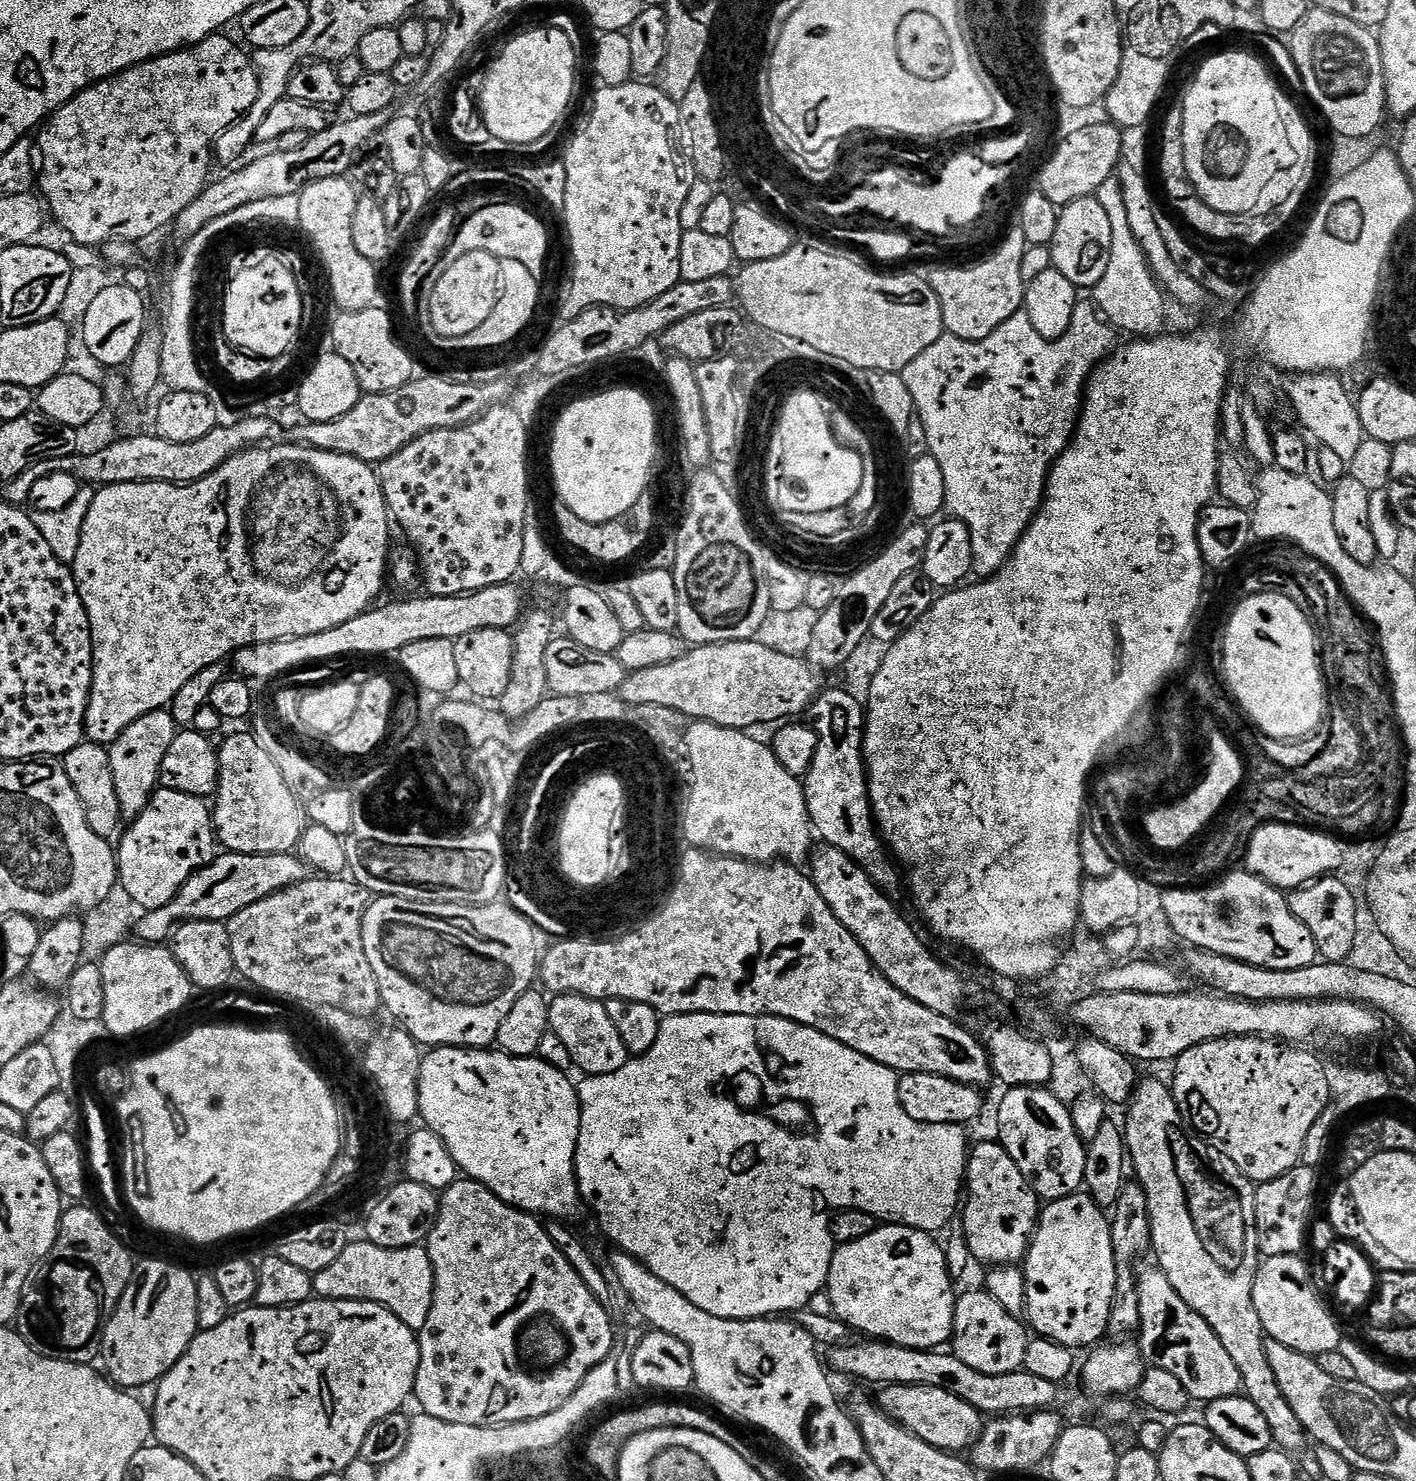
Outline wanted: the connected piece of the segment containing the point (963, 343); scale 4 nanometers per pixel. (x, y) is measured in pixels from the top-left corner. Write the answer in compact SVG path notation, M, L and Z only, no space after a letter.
M1081 299L1074 310L1074 318L1070 330L1061 340L1047 340L1034 330L1027 312L1021 310L1014 313L994 334L990 334L981 340L963 340L951 334L941 336L934 346L922 350L910 366L906 366L902 373L906 382L906 387L913 394L915 415L918 417L918 424L924 427L924 436L928 439L927 451L938 460L940 470L945 474L946 494L943 507L951 513L955 519L962 521L972 532L973 538L973 562L975 567L980 570L980 576L987 578L1003 568L1010 557L1012 551L1016 549L1016 543L1024 537L1024 531L1032 524L1032 519L1040 511L1040 505L1044 503L1044 493L1048 486L1048 476L1053 464L1065 448L1072 443L1072 437L1076 434L1076 426L1080 422L1080 414L1084 406L1084 397L1088 381L1092 379L1092 373L1096 371L1102 358L1107 357L1113 351L1112 344L1113 325L1109 324L1102 315L1099 308L1095 307L1091 299Z

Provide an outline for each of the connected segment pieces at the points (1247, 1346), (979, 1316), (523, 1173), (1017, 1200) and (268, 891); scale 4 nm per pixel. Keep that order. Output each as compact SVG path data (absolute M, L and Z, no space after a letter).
M1144 1079L1139 1081L1126 1110L1128 1125L1124 1124L1122 1128L1124 1143L1131 1167L1136 1167L1135 1179L1148 1199L1148 1221L1152 1224L1151 1251L1156 1252L1155 1263L1166 1274L1170 1286L1178 1290L1182 1302L1186 1302L1186 1306L1190 1306L1190 1310L1198 1313L1212 1327L1214 1334L1218 1334L1222 1346L1226 1346L1230 1358L1234 1358L1241 1371L1242 1384L1248 1387L1247 1399L1262 1410L1266 1422L1272 1427L1273 1437L1277 1441L1284 1440L1285 1449L1297 1450L1306 1441L1306 1433L1284 1401L1282 1390L1274 1380L1274 1370L1270 1370L1270 1362L1266 1358L1264 1327L1258 1318L1258 1310L1254 1310L1256 1272L1226 1268L1224 1264L1214 1262L1198 1238L1184 1204L1182 1188L1178 1184L1180 1178L1176 1178L1174 1164L1170 1160L1168 1132L1170 1124L1180 1124L1186 1119L1185 1113L1181 1112L1171 1087L1165 1081L1163 1084L1160 1080Z
M987 1290L959 1293L956 1301L956 1321L952 1327L951 1351L966 1366L982 1370L982 1374L1010 1374L1024 1367L1026 1350L1030 1339L1025 1325L1011 1316Z
M433 1047L429 1052L423 1057L417 1082L419 1119L442 1138L457 1169L467 1179L484 1184L502 1203L540 1218L568 1218L564 1216L572 1216L582 1208L576 1184L576 1143L580 1133L577 1085L571 1084L563 1071L531 1056L509 1056L483 1048Z
M999 1141L982 1142L971 1149L966 1173L966 1199L962 1204L961 1220L963 1222L967 1244L971 1257L980 1260L987 1266L1019 1265L1028 1254L1031 1238L1036 1233L1036 1223L1040 1219L1042 1204L1022 1170L1018 1170L1018 1162Z
M225 851L217 855L202 870L189 878L182 890L166 906L145 911L136 924L135 939L142 944L160 946L181 924L190 920L209 920L215 924L227 922L239 911L270 895L278 894L309 879L310 868L295 851L274 854L242 854Z

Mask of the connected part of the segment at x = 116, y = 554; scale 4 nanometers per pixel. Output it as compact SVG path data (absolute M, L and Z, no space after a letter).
M272 442L272 443L269 443L269 444L268 444L268 445L267 445L267 446L257 446L257 447L255 447L255 448L245 448L245 449L244 449L244 451L242 451L242 452L239 452L239 453L238 453L238 454L237 454L237 455L236 455L236 456L232 456L232 457L230 457L230 459L228 459L228 461L226 461L226 463L224 463L224 465L222 465L222 466L221 466L221 467L220 467L220 468L219 468L219 469L218 469L218 470L214 470L214 471L213 471L213 472L212 472L212 473L210 473L210 474L209 474L209 475L208 475L208 476L207 476L207 477L206 477L206 478L202 478L202 479L201 479L201 480L199 480L199 481L198 481L198 482L194 482L194 483L193 483L193 484L163 484L163 483L162 483L162 482L146 482L146 483L145 483L145 484L110 484L110 485L107 485L107 486L104 486L104 487L101 487L101 488L100 488L100 489L99 489L99 491L97 491L97 492L96 492L96 493L95 493L95 495L93 495L93 498L92 498L92 505L90 505L90 506L89 506L89 508L88 508L88 514L87 514L87 516L86 516L86 522L85 522L85 523L84 523L84 526L83 526L83 528L82 528L82 538L81 538L81 539L80 539L80 542L79 542L79 544L78 544L78 554L77 554L77 555L76 555L76 557L75 557L75 558L73 558L73 560L71 560L71 562L70 562L70 567L71 567L71 569L72 569L72 575L73 575L73 576L75 576L75 578L76 578L76 582L77 582L77 584L79 584L79 586L80 586L80 597L81 597L81 598L82 598L82 602L83 602L83 603L84 603L84 605L85 605L85 606L86 606L86 610L87 610L87 611L88 611L88 621L89 621L89 622L90 622L90 630L91 630L91 631L92 631L92 693L91 693L91 694L90 694L90 698L89 698L89 699L88 699L88 709L87 709L87 710L86 710L86 718L85 718L85 719L84 719L84 731L85 731L85 733L86 733L86 736L87 736L87 739L88 739L88 740L89 740L89 741L92 741L92 742L93 742L93 743L95 743L95 744L100 744L100 745L103 745L103 746L110 746L110 745L111 745L111 744L112 744L112 743L113 743L113 742L115 742L115 741L116 741L116 739L118 739L118 737L120 737L120 735L121 735L121 734L123 734L123 732L125 732L125 731L126 731L126 729L127 729L127 728L129 728L129 727L130 727L130 726L131 726L131 724L133 724L133 723L134 723L134 722L138 722L138 718L142 718L142 717L143 717L143 716L145 716L145 715L146 715L146 714L150 714L150 713L151 713L151 712L159 712L159 711L161 711L161 710L164 710L164 709L167 709L167 708L168 708L168 707L169 707L169 705L168 705L168 703L170 703L170 702L171 702L171 700L172 700L172 699L174 699L174 698L175 698L175 696L176 696L176 695L178 695L178 694L179 694L179 692L180 692L180 691L182 691L182 690L183 690L183 688L184 688L184 687L186 687L186 686L187 686L187 684L188 684L188 683L190 683L190 682L191 682L191 680L192 680L192 679L194 679L194 678L195 678L195 676L196 676L196 675L198 675L198 674L199 674L199 672L204 672L204 673L207 673L207 672L208 672L208 671L209 671L209 669L211 669L211 667L212 667L212 665L213 665L213 664L218 664L218 663L221 663L221 662L224 662L224 661L227 661L227 660L228 660L228 659L229 659L229 657L231 657L231 656L232 656L232 655L233 655L233 654L235 654L235 653L236 653L236 652L237 652L237 651L238 651L238 650L242 650L242 649L243 649L243 648L252 648L252 647L253 647L253 646L255 646L255 645L256 645L256 644L265 644L265 643L266 643L266 642L274 642L274 641L275 641L275 640L293 640L293 639L294 639L294 638L306 638L306 637L307 637L307 636L309 636L309 635L310 635L310 634L322 634L322 633L323 633L323 632L325 632L325 631L326 631L326 630L334 630L334 626L342 626L342 622L350 622L350 618L354 618L354 617L355 617L355 616L361 616L361 614L363 614L363 612L366 612L366 611L368 611L368 609L369 609L369 608L371 608L371 607L373 607L373 605L375 605L375 604L376 604L376 603L377 603L377 601L379 601L379 600L380 600L380 599L381 599L381 597L380 597L380 598L379 598L379 596L380 596L380 591L382 591L382 590L383 590L383 588L384 588L384 571L386 571L386 570L387 570L387 568L388 568L388 571L389 571L389 568L390 568L390 560L389 560L389 564L388 564L388 524L389 524L389 525L390 525L390 513L389 513L389 511L388 511L388 503L386 503L386 502L385 502L385 500L384 500L384 491L383 491L383 490L382 490L382 486L381 486L381 485L380 485L380 477L379 477L379 475L378 475L378 472L377 472L377 469L376 469L376 468L375 468L375 467L373 467L373 465L371 465L371 464L368 464L368 463L367 463L367 462L365 462L365 461L364 461L364 460L359 460L359 459L358 459L358 458L354 458L354 457L353 457L353 456L347 456L347 455L346 455L346 454L334 454L334 453L333 453L333 452L327 452L327 451L326 451L326 450L318 450L318 449L317 449L317 448L310 448L310 447L308 447L308 445L307 445L307 444L298 444L298 443L295 443L295 442Z

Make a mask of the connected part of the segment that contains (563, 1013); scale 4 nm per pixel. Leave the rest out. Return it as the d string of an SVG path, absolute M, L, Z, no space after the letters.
M556 994L551 997L552 1004L547 1005L549 1029L562 1040L566 1049L569 1050L570 1058L577 1069L581 1068L581 1073L590 1076L601 1076L602 1074L614 1074L622 1070L622 1066L628 1063L630 1053L614 1022L610 1022L607 1003L603 1000L592 1000L589 996L574 996L571 994Z

